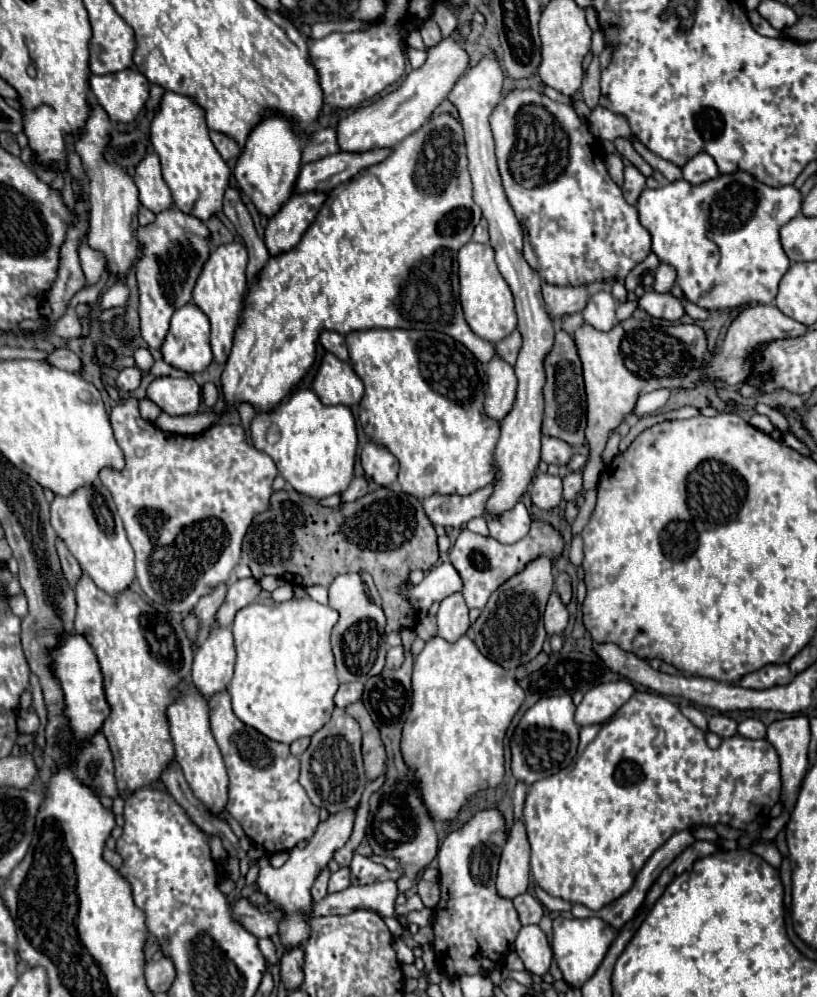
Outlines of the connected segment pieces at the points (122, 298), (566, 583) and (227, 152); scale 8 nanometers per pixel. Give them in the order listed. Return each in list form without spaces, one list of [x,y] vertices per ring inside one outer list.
[[[117,283],[117,285],[113,285],[113,287],[111,287],[107,293],[103,293],[103,295],[101,295],[101,307],[109,309],[109,307],[127,305],[129,295],[131,295],[129,287],[127,287],[125,283]]]
[[[559,573],[559,577],[557,577],[557,593],[559,593],[561,601],[565,605],[569,605],[573,591],[571,591],[571,579],[569,579],[567,573]]]
[[[211,131],[211,141],[213,141],[215,149],[221,153],[221,157],[223,157],[223,159],[239,157],[239,153],[241,153],[241,147],[239,147],[231,137],[227,137],[225,133]]]

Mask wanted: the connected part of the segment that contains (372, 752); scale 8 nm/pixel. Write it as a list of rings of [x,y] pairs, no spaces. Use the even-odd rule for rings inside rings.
[[[357,701],[345,709],[351,717],[355,717],[363,731],[363,761],[365,761],[365,773],[369,781],[375,781],[379,775],[385,773],[385,747],[381,741],[381,735],[377,727],[373,725],[367,709],[363,707],[363,701]]]

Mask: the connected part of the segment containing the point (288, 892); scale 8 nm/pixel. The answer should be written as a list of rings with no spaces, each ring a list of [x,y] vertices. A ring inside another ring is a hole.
[[[341,811],[335,815],[329,815],[327,821],[319,823],[315,835],[309,839],[305,849],[295,849],[289,851],[289,861],[281,867],[275,869],[271,867],[269,861],[261,859],[261,871],[259,871],[259,891],[265,893],[269,897],[269,901],[273,901],[277,907],[281,907],[285,911],[285,919],[279,923],[279,935],[285,947],[295,947],[301,945],[307,937],[309,937],[309,911],[311,911],[311,885],[319,873],[321,867],[325,867],[329,863],[329,859],[333,857],[335,849],[343,847],[353,831],[353,819],[355,819],[355,811]]]

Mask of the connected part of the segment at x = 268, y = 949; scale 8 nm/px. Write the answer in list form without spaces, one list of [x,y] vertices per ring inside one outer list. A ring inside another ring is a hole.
[[[270,938],[258,939],[258,947],[268,963],[275,964],[278,961],[276,947]]]

